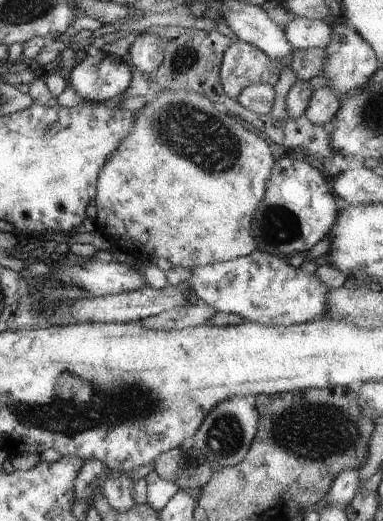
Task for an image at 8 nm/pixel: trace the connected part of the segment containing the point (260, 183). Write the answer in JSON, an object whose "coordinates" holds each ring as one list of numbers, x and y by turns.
{"coordinates":[[166,89,156,99,151,99,150,103,146,103,138,113,134,114,132,133,118,145,118,149,108,157,105,167,102,167,102,171,100,171,96,199,93,203,98,210,98,215,95,218,97,229,102,230,104,236,116,250,121,250,144,260,165,258,174,267,194,269,194,267,212,265,250,255,250,253,258,250,258,243,252,237,254,235,252,233,254,213,258,209,258,203,264,199,266,189,268,189,268,181,270,181,270,173,272,173,274,163,276,163,269,146,254,131,246,129,236,119,232,119,230,114,223,114,204,95,192,93,192,91,168,91]]}

